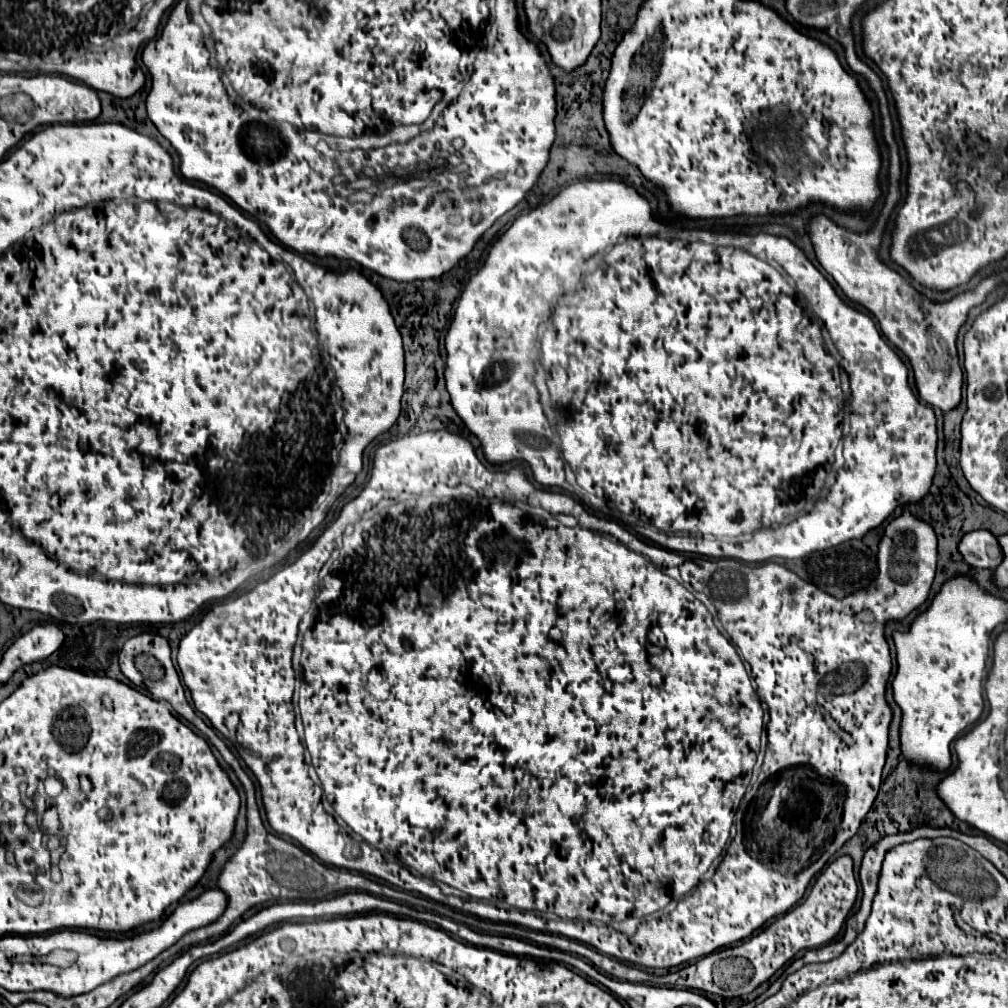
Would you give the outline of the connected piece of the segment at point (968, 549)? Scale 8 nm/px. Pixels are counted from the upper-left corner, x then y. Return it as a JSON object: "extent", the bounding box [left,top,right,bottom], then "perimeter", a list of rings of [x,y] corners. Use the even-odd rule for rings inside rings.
{"extent":[958,529,1004,569],"perimeter":[[[988,529],[966,533],[958,545],[958,551],[962,553],[964,561],[970,563],[972,567],[994,569],[1002,563],[1002,557],[1004,557],[998,537]]]}

